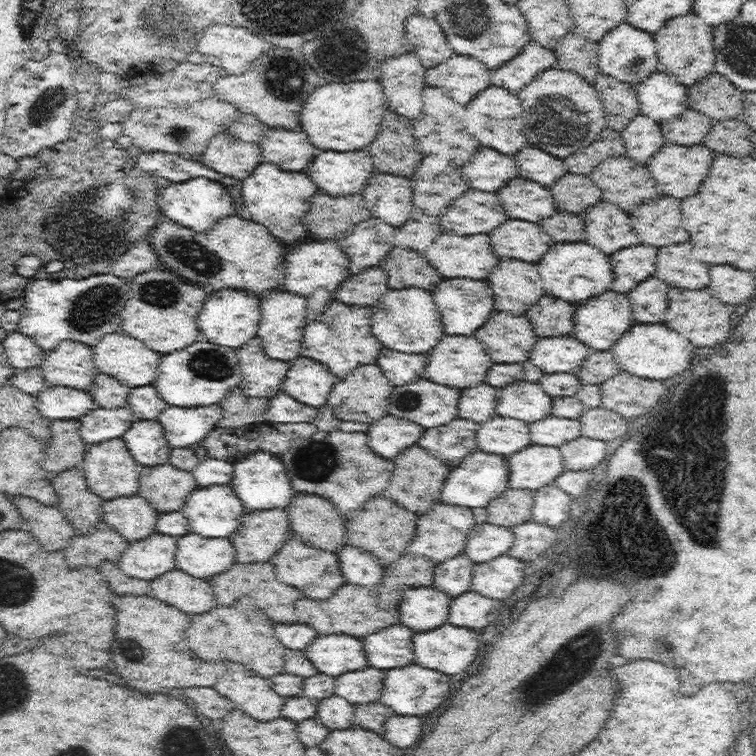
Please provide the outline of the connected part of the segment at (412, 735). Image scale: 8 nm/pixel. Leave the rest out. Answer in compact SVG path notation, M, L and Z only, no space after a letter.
M394 715L387 720L382 730L382 736L398 746L398 748L408 748L414 746L420 738L422 738L422 727L420 718L416 716L400 716Z

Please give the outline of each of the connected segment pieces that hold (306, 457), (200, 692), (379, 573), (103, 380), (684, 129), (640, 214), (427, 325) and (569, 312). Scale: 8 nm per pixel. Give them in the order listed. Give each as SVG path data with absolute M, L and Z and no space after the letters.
M339 429L330 434L318 430L310 438L296 440L284 456L278 457L286 465L286 472L297 493L320 494L332 500L342 514L356 514L356 510L362 510L368 500L386 490L394 474L394 462L382 460L370 448L367 434L347 433Z
M188 688L186 696L192 698L196 710L200 710L210 720L224 718L226 714L230 714L236 708L232 700L218 694L214 688Z
M346 546L340 552L340 566L342 566L342 572L346 576L346 582L350 582L350 584L358 584L358 586L378 586L382 582L382 578L384 578L384 568L378 566L376 558L370 552L362 552L360 548L354 548L354 546Z
M106 373L96 376L94 389L90 390L99 407L115 409L128 406L131 388L121 384L118 379Z
M689 108L676 120L661 125L666 144L693 147L704 141L715 122L710 117Z
M660 198L642 204L632 215L632 224L641 245L672 246L688 240L688 232L682 224L680 202L674 198Z
M420 288L389 289L386 296L372 306L372 332L384 348L408 354L426 354L444 338L442 314L435 308L433 293Z
M544 296L530 312L528 320L534 324L533 330L540 339L573 335L574 317L577 308L564 300Z

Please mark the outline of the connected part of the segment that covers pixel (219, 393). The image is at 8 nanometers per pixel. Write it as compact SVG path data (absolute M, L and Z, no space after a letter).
M202 338L186 348L164 355L160 374L154 387L169 405L182 408L198 408L219 405L242 383L239 349L214 344Z

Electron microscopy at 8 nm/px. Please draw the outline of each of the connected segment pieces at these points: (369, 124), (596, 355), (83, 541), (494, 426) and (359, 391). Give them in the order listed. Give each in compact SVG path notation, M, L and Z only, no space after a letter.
M353 82L352 84L338 84L334 86L322 86L314 96L308 100L300 115L300 129L308 135L310 142L319 148L319 151L356 152L368 148L380 132L382 132L382 120L388 112L388 99L381 82Z
M612 350L591 351L584 359L582 366L576 371L576 374L581 381L581 387L584 388L589 385L601 386L612 376L620 374L621 371Z
M104 521L94 531L88 536L74 536L70 546L64 549L69 568L98 568L102 562L119 562L132 546L116 528Z
M494 416L481 424L477 434L477 447L488 454L511 455L532 446L530 424L516 418Z
M376 364L354 369L345 379L341 379L332 389L324 407L341 422L372 424L388 415L389 398L395 386L387 380L381 368Z

